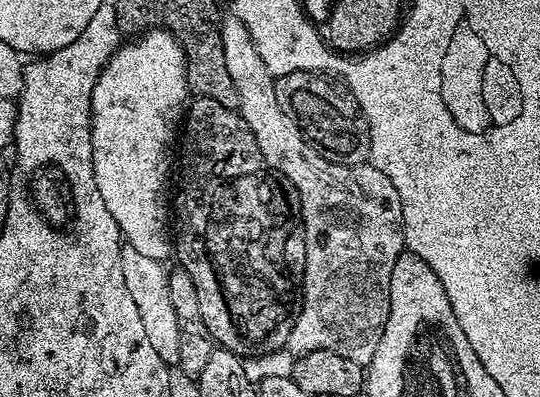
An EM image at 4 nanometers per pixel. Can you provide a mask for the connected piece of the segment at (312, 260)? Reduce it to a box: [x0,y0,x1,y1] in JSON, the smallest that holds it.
[221,16,407,367]

